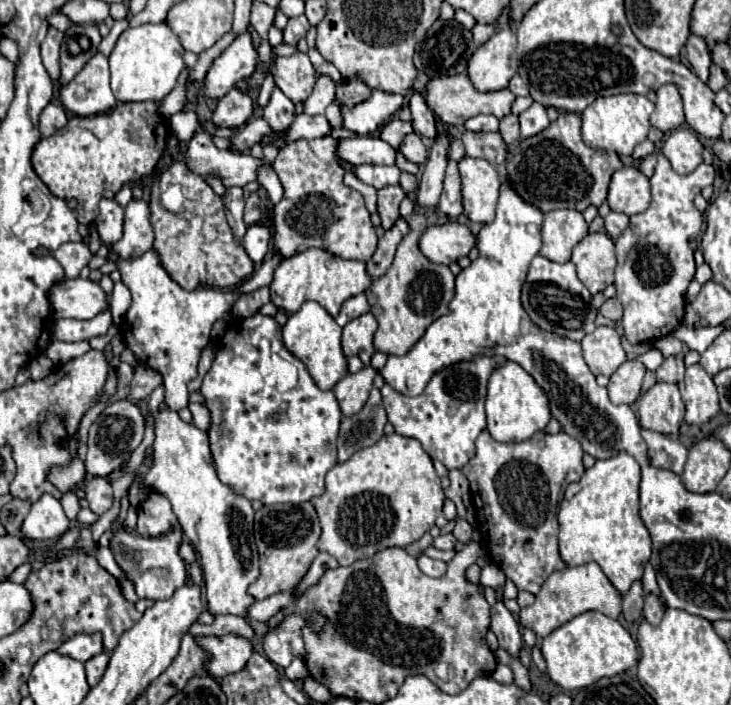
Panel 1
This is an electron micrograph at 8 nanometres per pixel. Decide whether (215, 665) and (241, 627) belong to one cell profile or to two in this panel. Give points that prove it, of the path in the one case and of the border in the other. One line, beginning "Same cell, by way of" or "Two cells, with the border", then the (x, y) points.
Two cells, with the border (194, 638), (199, 636), (223, 637), (224, 635), (232, 634), (240, 635), (240, 637), (245, 637), (249, 642), (252, 642)

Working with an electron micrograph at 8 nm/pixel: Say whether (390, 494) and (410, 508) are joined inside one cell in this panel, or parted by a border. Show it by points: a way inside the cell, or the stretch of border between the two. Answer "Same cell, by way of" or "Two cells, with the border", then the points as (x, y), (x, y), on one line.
Same cell, by way of (411, 506)

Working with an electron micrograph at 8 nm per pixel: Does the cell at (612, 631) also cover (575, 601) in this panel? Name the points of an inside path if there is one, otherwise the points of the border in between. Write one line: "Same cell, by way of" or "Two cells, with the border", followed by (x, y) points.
Two cells, with the border (561, 625), (591, 610), (600, 611), (600, 613), (604, 613), (608, 617), (620, 620)

